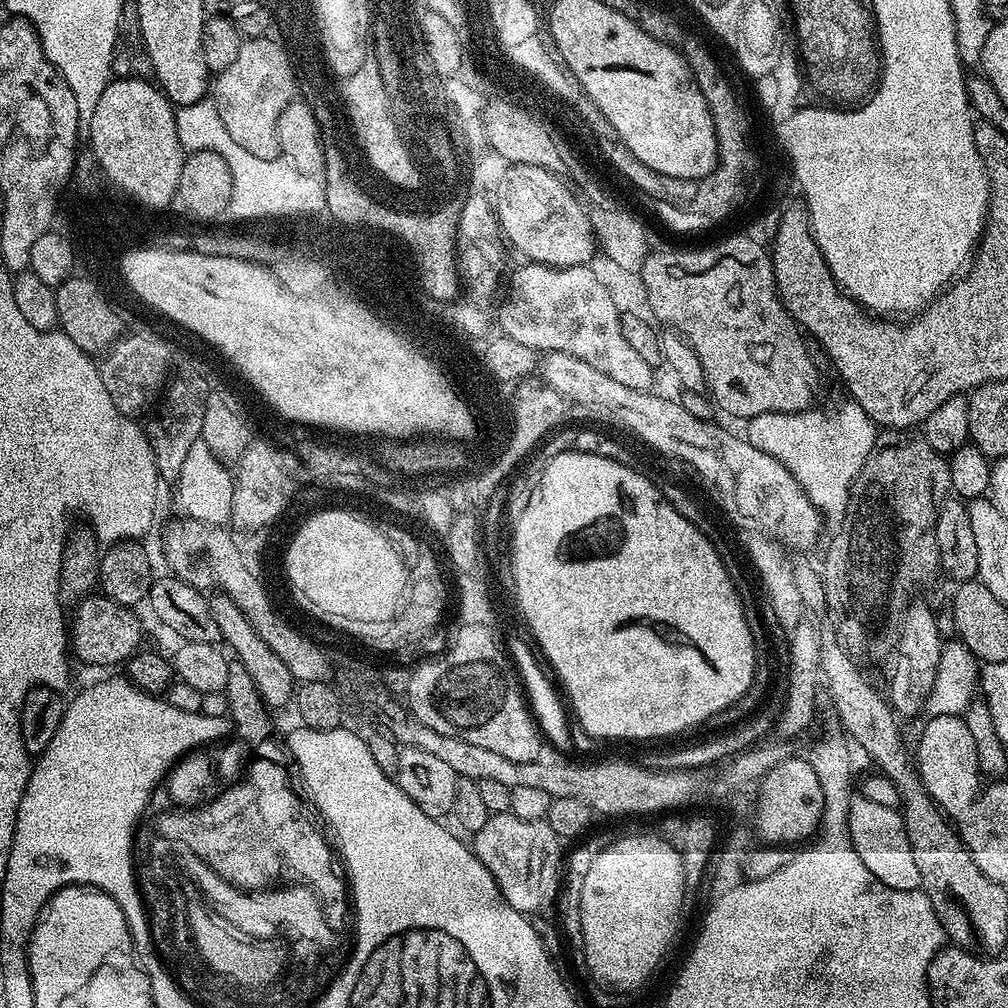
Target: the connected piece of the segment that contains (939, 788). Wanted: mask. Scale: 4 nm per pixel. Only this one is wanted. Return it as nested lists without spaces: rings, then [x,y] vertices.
[[[938,715],[929,717],[926,722],[916,754],[914,750],[916,769],[932,800],[950,819],[957,835],[965,843],[971,828],[979,827],[979,821],[984,819],[982,802],[979,800],[982,778],[976,744],[963,717]]]

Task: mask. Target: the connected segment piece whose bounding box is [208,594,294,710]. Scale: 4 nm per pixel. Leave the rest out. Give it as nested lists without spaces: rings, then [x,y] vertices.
[[[223,594],[213,596],[208,600],[208,606],[220,631],[220,640],[227,645],[230,652],[230,647],[232,647],[231,655],[240,660],[242,666],[246,666],[250,678],[254,678],[254,684],[258,686],[260,697],[269,709],[277,710],[276,708],[284,708],[287,704],[289,707],[294,696],[294,681],[290,670],[286,668],[286,662],[282,662],[282,658],[278,658],[278,654],[274,654],[274,650],[270,650],[270,646],[266,646],[266,642],[262,642],[262,638],[256,633],[254,626],[250,626],[246,614],[242,614],[242,610],[238,610],[238,606],[230,597]]]

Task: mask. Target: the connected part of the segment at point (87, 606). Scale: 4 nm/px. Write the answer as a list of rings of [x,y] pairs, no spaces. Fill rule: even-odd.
[[[93,594],[75,605],[73,612],[76,613],[70,616],[70,648],[82,663],[97,664],[100,668],[123,665],[141,647],[140,620],[131,607],[124,607],[106,595]]]

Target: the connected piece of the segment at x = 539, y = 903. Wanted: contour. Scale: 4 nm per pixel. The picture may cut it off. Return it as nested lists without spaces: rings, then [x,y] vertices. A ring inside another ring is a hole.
[[[511,812],[489,815],[486,826],[471,837],[470,847],[490,870],[503,900],[514,910],[533,914],[539,908],[553,907],[562,876],[562,840],[544,820],[526,822]]]

